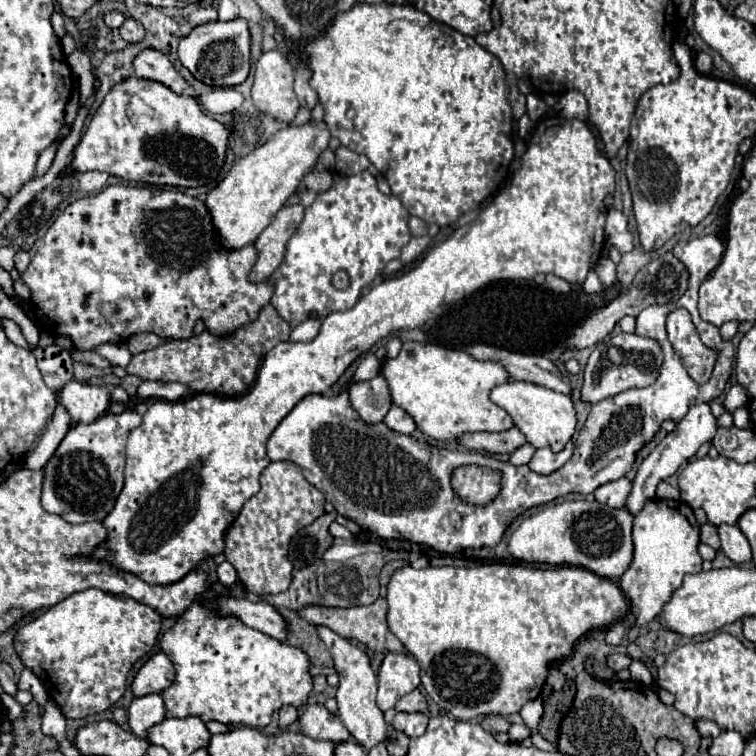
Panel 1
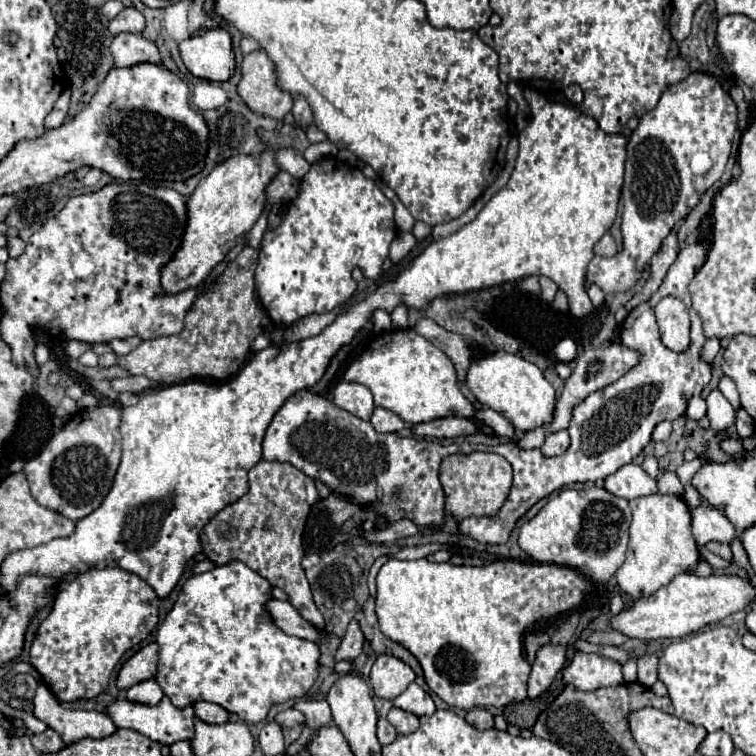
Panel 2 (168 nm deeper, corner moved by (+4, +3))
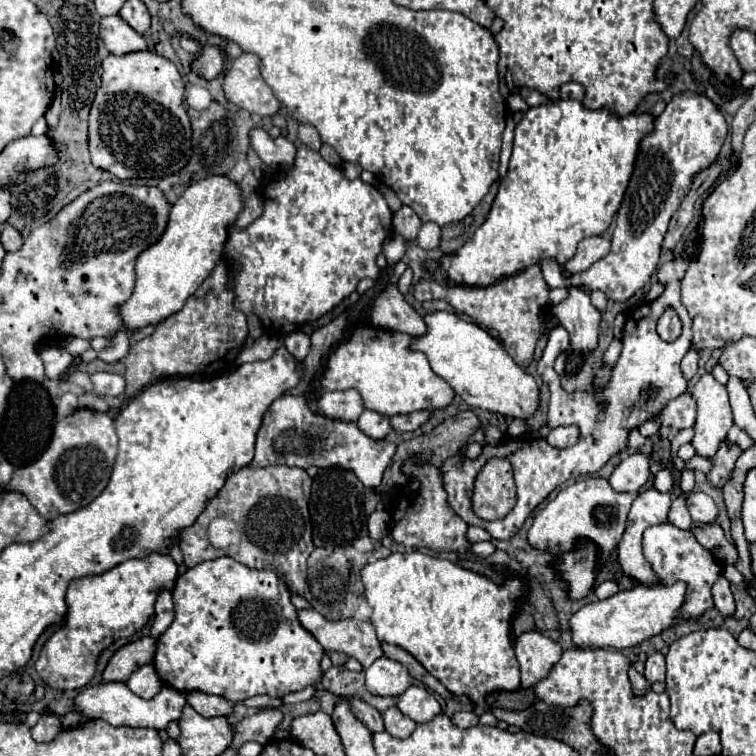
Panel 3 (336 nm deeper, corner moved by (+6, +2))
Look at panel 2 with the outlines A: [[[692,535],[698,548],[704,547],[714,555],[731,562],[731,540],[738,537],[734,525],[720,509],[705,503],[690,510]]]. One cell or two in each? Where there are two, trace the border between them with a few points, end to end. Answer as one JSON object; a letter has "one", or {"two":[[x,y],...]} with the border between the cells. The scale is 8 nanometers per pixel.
{"A":{"two":[[703,545],[711,540],[718,540],[729,545]]}}

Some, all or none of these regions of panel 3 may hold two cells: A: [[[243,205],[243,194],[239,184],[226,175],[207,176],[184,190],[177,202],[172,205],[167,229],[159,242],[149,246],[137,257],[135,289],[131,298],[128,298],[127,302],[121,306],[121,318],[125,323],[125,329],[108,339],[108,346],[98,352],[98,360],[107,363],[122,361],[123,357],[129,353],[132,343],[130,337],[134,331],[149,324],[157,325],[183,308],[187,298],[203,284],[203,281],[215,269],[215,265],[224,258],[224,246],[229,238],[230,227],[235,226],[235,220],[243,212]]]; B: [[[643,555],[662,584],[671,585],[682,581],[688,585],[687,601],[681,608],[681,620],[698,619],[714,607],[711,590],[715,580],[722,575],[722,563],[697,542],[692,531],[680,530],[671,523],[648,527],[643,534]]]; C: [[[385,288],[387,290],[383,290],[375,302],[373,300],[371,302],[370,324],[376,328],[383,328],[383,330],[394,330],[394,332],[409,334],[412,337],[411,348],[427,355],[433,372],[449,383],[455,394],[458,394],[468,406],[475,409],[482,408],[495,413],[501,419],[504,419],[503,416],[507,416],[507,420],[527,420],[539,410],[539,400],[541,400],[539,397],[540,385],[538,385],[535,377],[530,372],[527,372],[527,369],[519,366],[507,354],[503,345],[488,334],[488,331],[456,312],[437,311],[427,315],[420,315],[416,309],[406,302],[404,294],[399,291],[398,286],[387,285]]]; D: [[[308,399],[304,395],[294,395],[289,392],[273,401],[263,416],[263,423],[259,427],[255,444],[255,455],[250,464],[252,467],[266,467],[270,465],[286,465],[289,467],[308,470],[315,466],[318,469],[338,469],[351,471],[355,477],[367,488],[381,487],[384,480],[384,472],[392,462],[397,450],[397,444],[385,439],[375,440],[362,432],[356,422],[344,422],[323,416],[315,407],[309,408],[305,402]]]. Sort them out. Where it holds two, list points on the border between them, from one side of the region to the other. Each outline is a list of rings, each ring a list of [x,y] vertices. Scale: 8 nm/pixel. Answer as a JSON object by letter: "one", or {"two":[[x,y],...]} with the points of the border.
{"A":"one","B":"one","C":{"two":[[424,315],[423,320],[426,324],[426,331],[420,337],[412,338]]},"D":"one"}

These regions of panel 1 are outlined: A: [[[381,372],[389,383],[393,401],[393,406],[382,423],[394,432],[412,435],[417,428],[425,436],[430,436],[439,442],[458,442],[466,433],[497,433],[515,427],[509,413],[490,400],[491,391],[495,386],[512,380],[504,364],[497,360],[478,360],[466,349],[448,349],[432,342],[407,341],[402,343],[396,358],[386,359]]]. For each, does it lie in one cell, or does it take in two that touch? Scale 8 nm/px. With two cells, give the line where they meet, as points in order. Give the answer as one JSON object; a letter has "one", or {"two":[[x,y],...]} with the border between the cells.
{"A":{"two":[[393,405],[402,407],[417,427]]}}

